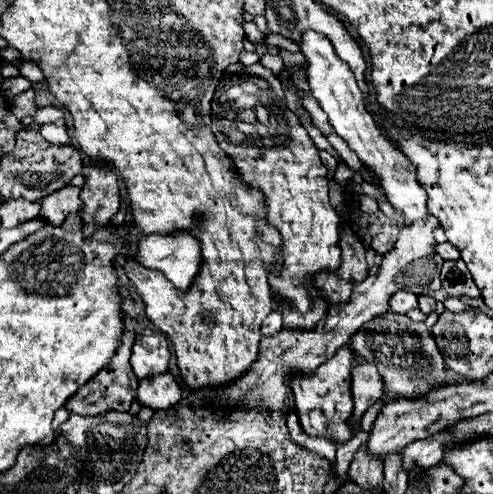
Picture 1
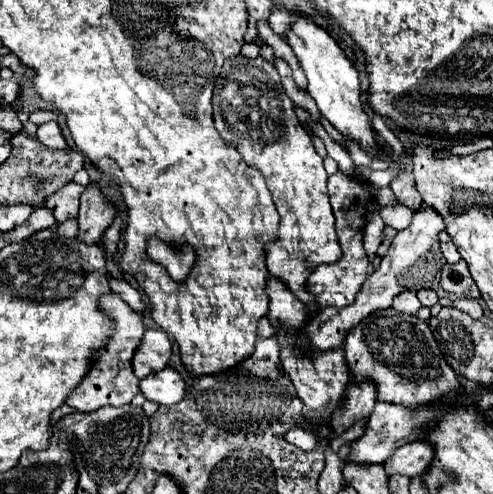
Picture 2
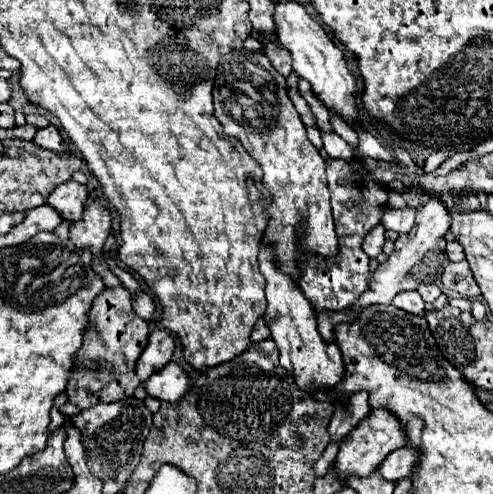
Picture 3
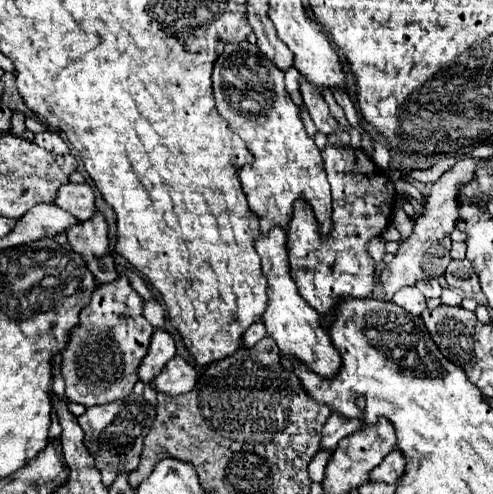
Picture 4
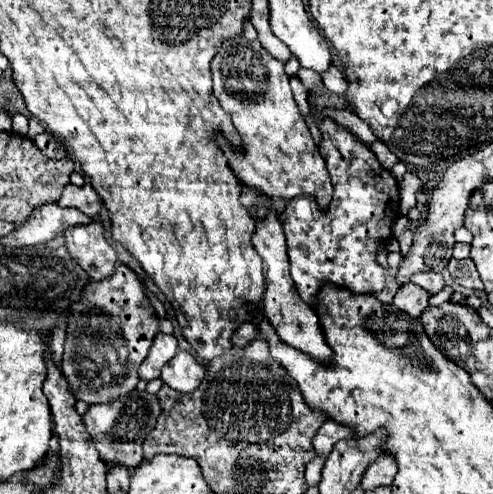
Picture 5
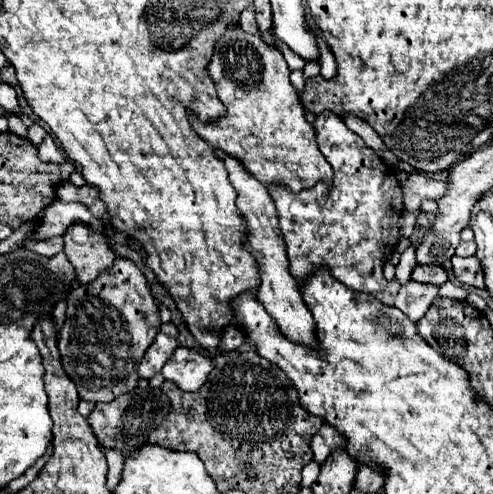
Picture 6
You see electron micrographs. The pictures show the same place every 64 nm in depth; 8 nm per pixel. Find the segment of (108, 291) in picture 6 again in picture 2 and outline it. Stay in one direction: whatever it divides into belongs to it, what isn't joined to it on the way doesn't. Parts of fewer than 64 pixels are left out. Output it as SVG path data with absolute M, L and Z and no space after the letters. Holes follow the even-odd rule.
M108 292L100 298L100 310L114 320L114 336L110 338L110 344L106 344L104 350L96 352L90 372L84 376L84 380L72 390L72 406L80 412L92 412L102 406L122 406L130 404L130 400L138 394L140 380L134 376L132 368L132 356L136 348L140 346L140 340L144 336L144 322L142 316L138 316L116 292Z

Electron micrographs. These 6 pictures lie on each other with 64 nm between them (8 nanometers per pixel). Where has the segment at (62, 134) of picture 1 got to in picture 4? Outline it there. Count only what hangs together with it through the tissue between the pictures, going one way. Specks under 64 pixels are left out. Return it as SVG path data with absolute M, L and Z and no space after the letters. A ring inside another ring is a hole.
M46 130L46 132L40 132L34 136L34 142L40 144L42 148L46 148L48 152L58 152L58 154L66 154L68 152L68 146L66 142L52 130Z

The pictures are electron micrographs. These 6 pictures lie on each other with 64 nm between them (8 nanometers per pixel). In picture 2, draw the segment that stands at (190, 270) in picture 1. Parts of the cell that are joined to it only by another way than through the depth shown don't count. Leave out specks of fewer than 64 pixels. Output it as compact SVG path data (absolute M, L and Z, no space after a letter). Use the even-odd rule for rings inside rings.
M148 240L148 256L154 262L164 264L174 280L184 280L194 264L192 248L184 246L182 250L176 250L174 246L168 246L160 240Z

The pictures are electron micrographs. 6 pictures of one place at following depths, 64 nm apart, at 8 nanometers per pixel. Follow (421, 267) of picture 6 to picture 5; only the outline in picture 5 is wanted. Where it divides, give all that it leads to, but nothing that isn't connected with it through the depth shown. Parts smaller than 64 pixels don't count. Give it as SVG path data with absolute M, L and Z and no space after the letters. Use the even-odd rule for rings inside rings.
M432 268L412 274L412 276L410 276L410 282L414 282L414 284L422 286L422 288L424 288L424 290L428 290L430 294L440 292L440 290L442 290L442 286L444 286L444 278L442 278L442 274L440 274L440 272L436 272L436 270L432 270Z

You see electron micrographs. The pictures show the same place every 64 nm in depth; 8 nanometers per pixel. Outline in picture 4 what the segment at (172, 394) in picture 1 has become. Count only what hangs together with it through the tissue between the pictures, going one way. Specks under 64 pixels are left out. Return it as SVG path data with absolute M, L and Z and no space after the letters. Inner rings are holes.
M174 356L164 370L160 372L160 376L154 380L154 386L158 392L164 392L168 396L178 396L178 394L186 394L196 386L196 368L192 364L188 364L182 356Z

